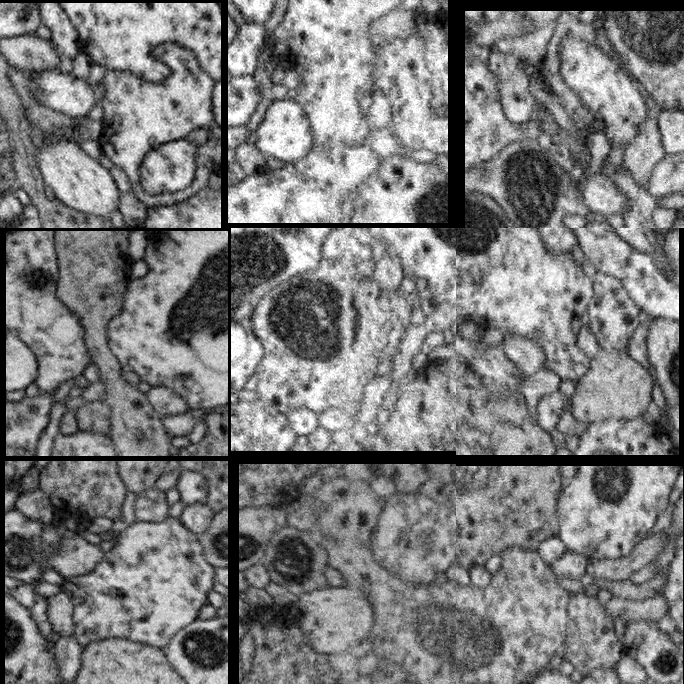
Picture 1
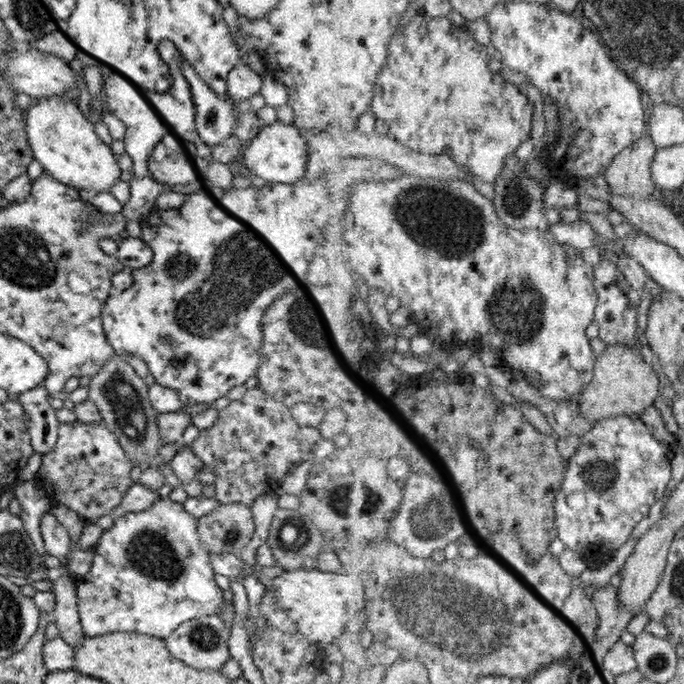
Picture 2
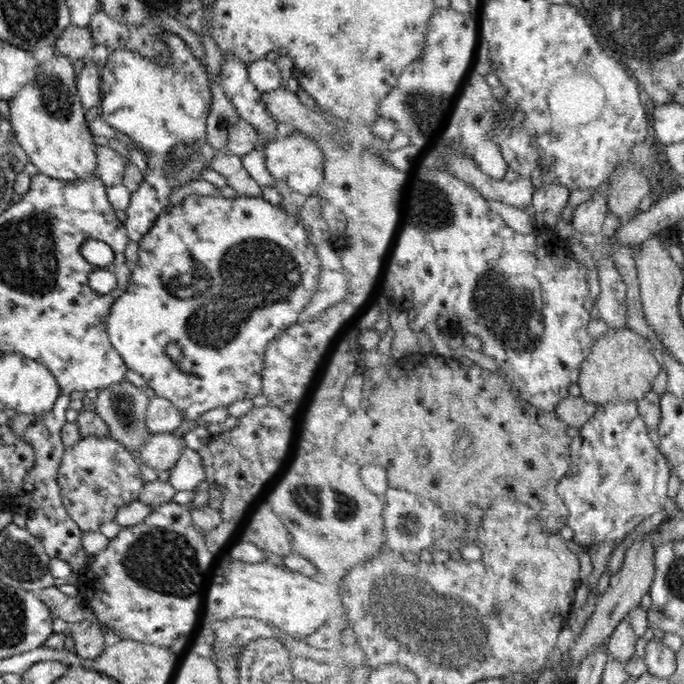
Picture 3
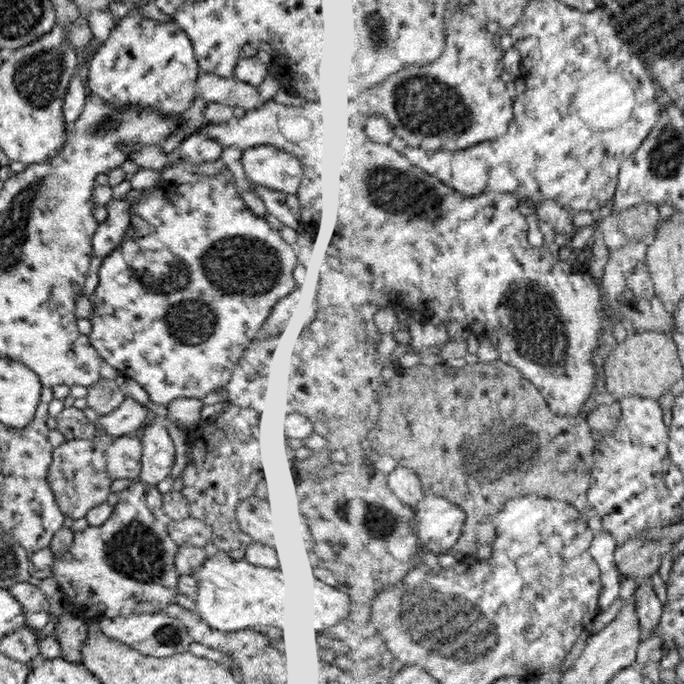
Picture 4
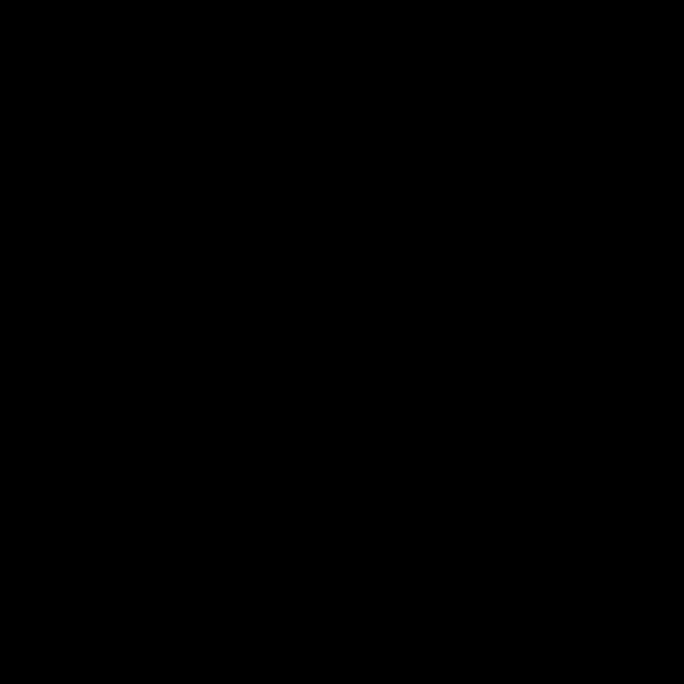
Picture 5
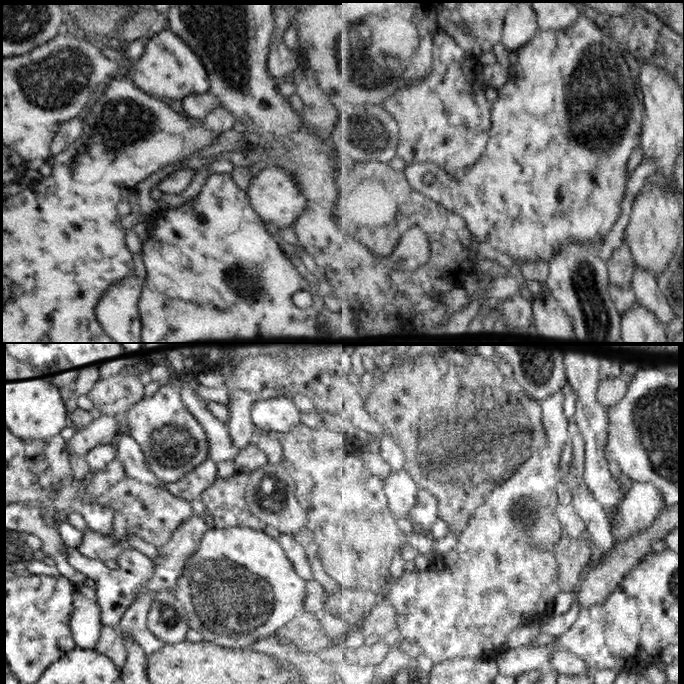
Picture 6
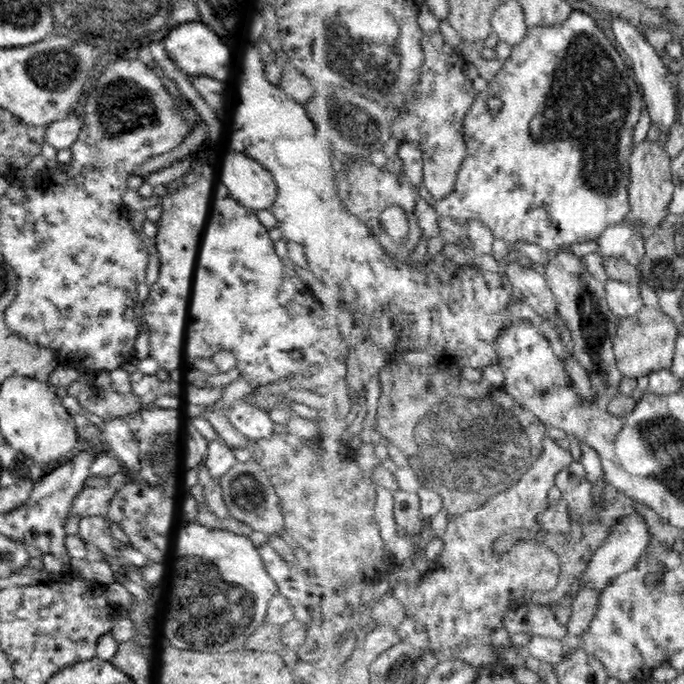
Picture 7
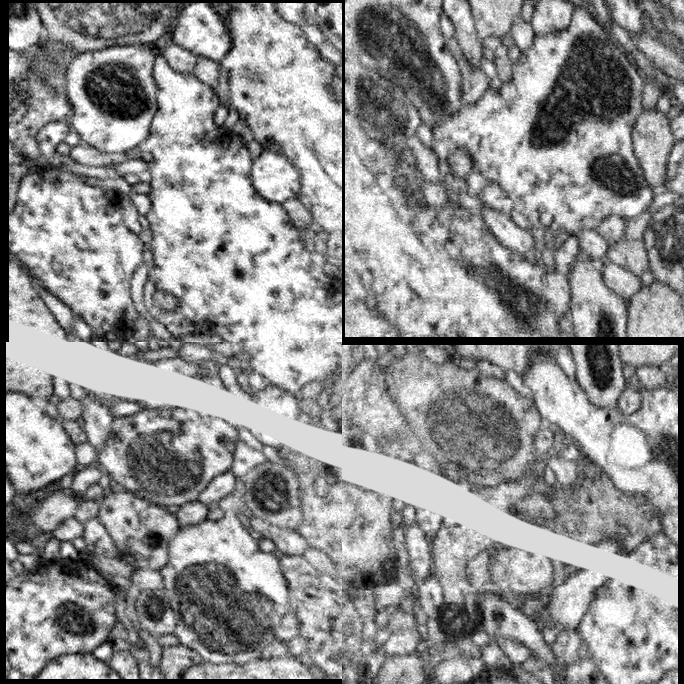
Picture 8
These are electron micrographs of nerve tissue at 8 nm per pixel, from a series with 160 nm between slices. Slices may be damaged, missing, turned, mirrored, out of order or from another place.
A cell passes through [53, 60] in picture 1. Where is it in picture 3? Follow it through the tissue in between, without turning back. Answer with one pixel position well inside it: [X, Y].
[76, 42]

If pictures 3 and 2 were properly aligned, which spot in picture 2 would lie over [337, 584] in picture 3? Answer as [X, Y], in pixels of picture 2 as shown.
[358, 580]

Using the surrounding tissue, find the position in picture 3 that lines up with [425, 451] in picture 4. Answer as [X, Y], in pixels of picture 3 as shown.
[398, 443]

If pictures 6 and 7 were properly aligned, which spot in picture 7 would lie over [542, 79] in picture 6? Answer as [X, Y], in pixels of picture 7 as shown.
[535, 70]

